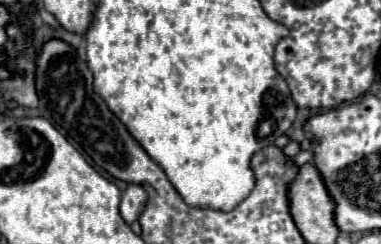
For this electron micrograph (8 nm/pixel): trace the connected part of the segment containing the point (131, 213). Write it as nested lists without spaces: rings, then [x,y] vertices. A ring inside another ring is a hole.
[[[129,185],[123,195],[121,195],[121,217],[125,219],[127,225],[135,223],[145,207],[147,193],[141,185]]]

